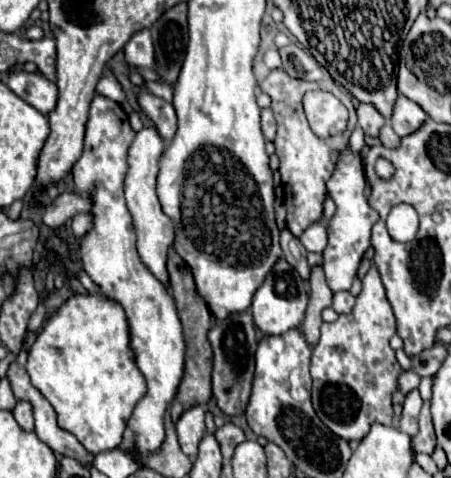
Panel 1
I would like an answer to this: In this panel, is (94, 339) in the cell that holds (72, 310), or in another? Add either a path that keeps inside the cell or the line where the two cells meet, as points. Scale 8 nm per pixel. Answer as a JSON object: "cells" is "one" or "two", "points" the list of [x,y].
{"cells":"one","points":[[87,329]]}

